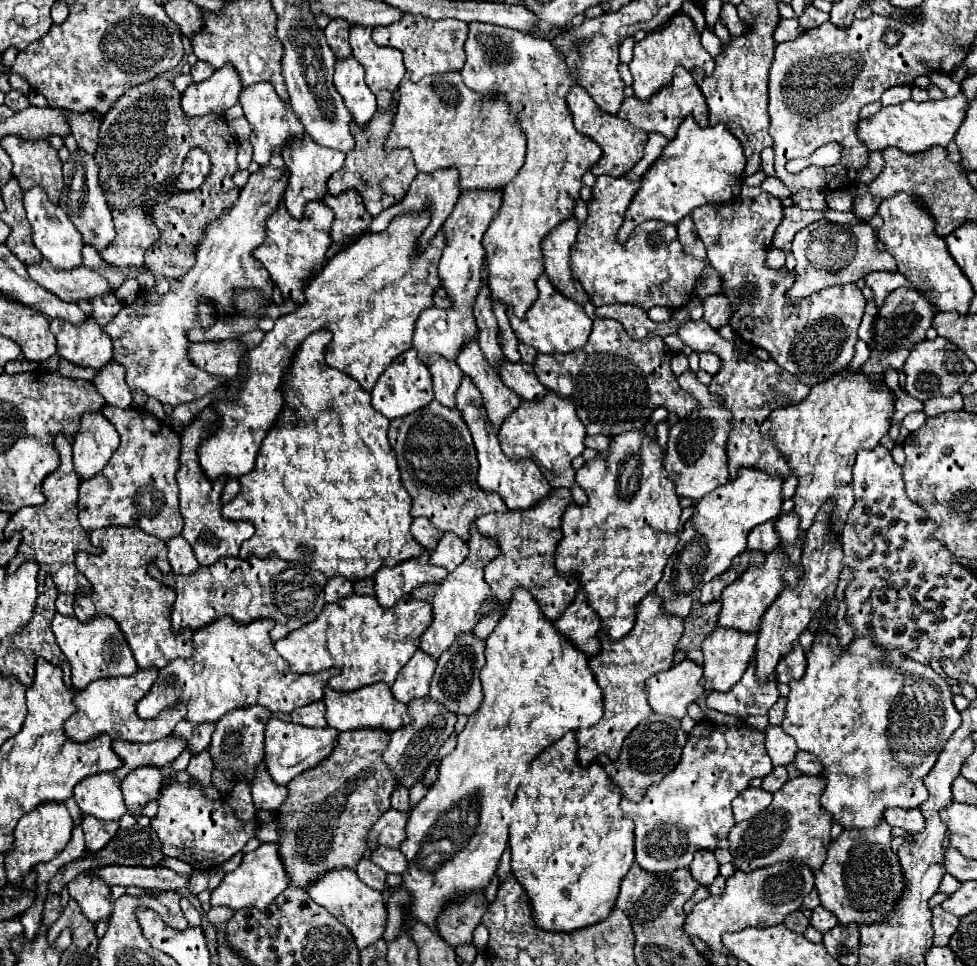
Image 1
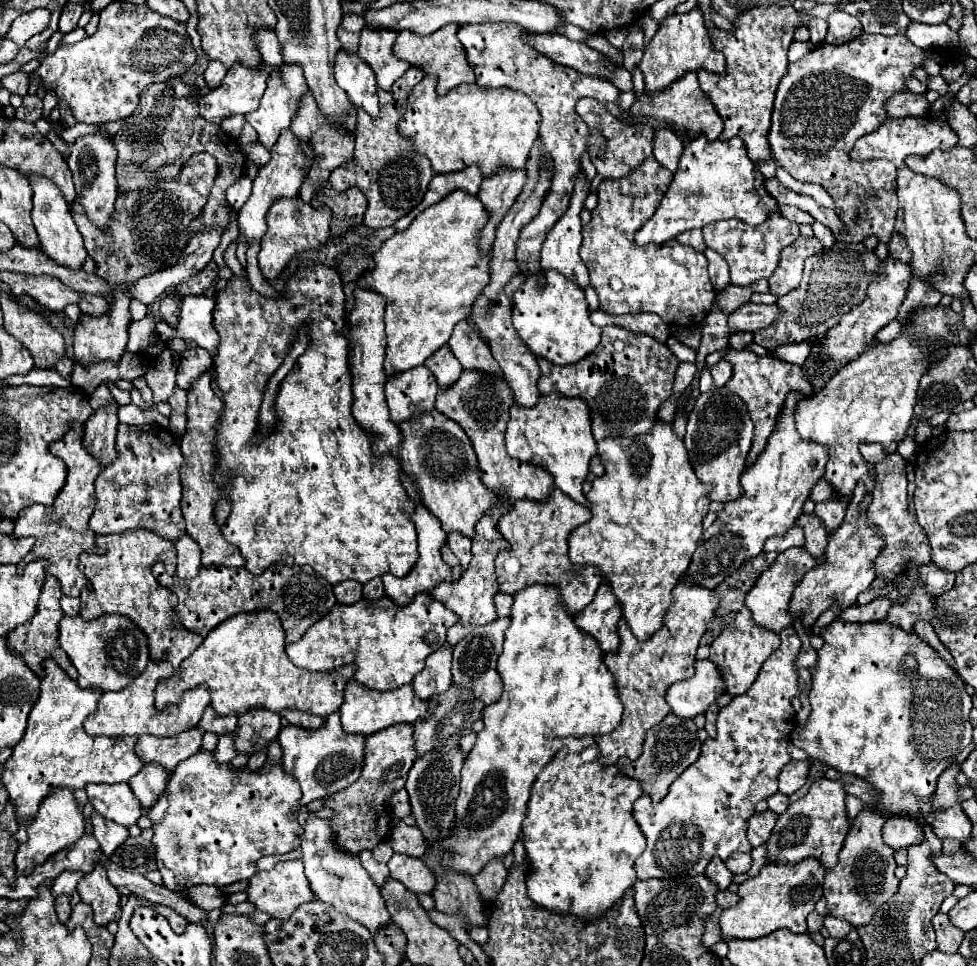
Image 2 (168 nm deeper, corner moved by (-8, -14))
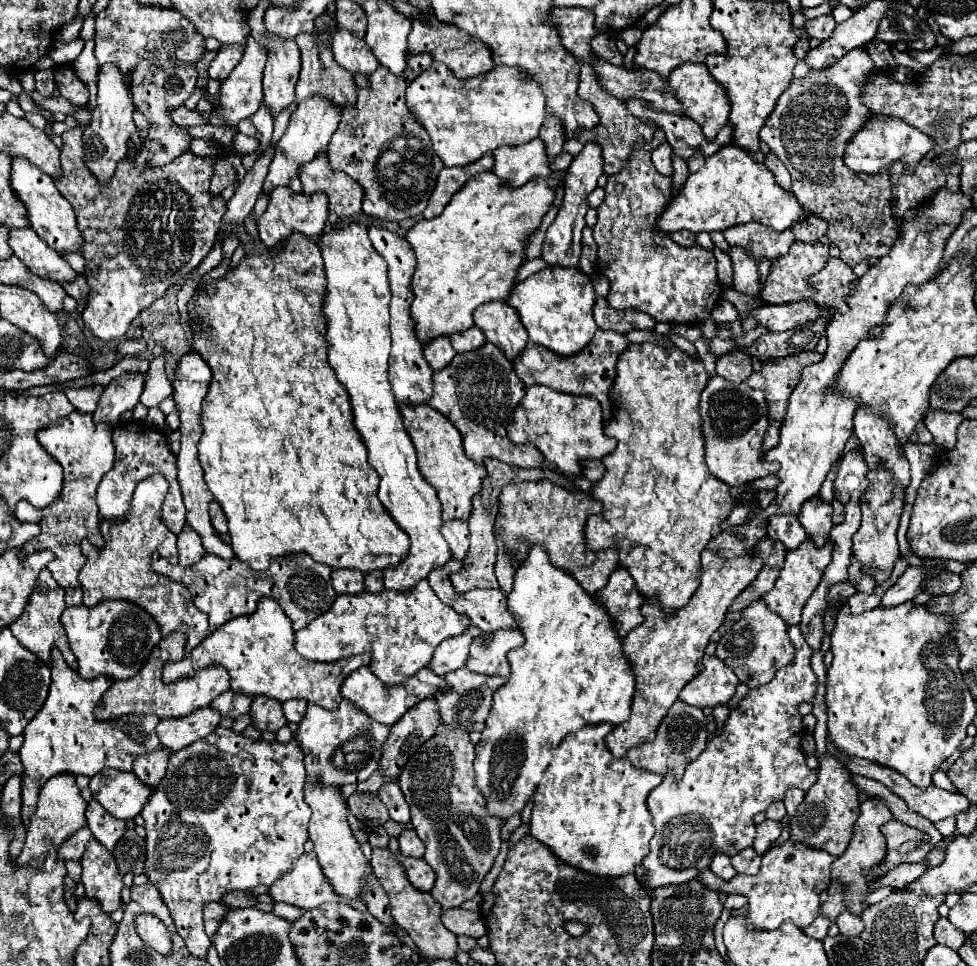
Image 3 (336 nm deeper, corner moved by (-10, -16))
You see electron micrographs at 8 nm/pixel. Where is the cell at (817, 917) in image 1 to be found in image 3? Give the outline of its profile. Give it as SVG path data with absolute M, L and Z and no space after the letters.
M842 912L836 920L838 928L840 928L840 934L844 936L860 936L860 932L864 930L864 924L860 920L860 916L854 916L850 912Z

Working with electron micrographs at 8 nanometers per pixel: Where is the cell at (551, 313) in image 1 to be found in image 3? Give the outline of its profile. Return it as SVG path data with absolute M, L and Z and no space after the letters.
M544 268L520 282L508 298L508 304L518 310L530 340L558 356L574 356L590 344L598 330L592 318L594 302L596 296L590 278L574 268Z

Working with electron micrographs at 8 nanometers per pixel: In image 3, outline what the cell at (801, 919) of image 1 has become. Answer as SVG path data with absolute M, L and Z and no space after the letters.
M836 882L830 884L830 888L828 888L828 900L820 906L820 916L824 916L824 918L834 922L836 916L844 910L844 902L840 898L842 898L842 890L836 888Z

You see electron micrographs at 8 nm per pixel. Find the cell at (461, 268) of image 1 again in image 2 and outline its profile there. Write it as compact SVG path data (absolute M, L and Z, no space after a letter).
M498 170L496 174L482 180L478 198L490 210L490 220L482 230L480 250L488 252L494 242L496 226L502 222L504 214L510 210L526 182L526 170Z

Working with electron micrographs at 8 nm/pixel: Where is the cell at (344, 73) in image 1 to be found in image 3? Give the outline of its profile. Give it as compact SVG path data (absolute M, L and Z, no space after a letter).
M340 28L334 36L332 54L344 70L348 70L352 74L362 74L366 78L370 76L370 72L374 72L380 66L378 60L374 58L374 54L370 52L370 48L366 48L366 42L354 38L344 28Z

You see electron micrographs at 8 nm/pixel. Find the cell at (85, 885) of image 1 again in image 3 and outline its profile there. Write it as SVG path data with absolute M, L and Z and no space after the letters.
M94 838L82 858L82 884L86 886L86 896L100 902L102 912L112 914L122 906L122 874L118 872L112 852L108 852Z

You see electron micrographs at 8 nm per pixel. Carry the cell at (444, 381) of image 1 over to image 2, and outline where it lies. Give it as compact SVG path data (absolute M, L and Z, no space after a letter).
M446 346L436 350L436 354L432 354L432 358L428 358L428 362L424 362L424 364L432 370L440 388L452 386L452 382L456 382L456 378L460 378L460 374L462 374L460 362L452 354L452 350Z

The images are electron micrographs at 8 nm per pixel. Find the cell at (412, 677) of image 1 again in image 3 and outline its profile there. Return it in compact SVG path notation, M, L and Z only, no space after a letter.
M468 626L466 632L458 634L458 636L452 636L448 640L444 640L436 652L434 652L434 658L430 662L430 670L436 674L436 676L446 676L448 672L454 672L458 668L464 666L466 658L468 658L468 646L470 642L480 636L482 630L476 628L476 626Z

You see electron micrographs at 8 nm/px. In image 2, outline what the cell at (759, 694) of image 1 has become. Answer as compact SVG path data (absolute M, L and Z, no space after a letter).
M784 628L780 632L782 644L772 654L756 682L750 686L750 690L742 696L734 696L728 706L724 706L718 714L718 736L712 740L708 738L702 744L700 758L688 766L680 778L670 786L670 792L666 798L660 802L652 802L648 794L640 796L634 802L634 818L640 824L640 830L644 832L648 846L646 850L638 856L636 860L636 874L638 880L650 880L650 878L680 878L680 876L698 876L704 874L708 862L714 856L720 856L726 860L732 852L750 852L752 846L746 838L746 828L748 828L748 818L754 814L756 802L770 798L772 794L778 792L778 774L786 764L792 762L788 754L788 744L790 744L790 732L794 728L794 708L792 708L792 698L800 694L800 684L798 684L798 670L796 670L796 658L800 652L800 638L796 630Z

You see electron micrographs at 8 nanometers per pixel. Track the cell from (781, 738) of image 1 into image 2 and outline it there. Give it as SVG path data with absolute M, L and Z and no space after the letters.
M794 762L792 766L786 766L778 778L780 780L780 792L790 796L796 790L800 790L806 784L808 766L810 766L810 762Z

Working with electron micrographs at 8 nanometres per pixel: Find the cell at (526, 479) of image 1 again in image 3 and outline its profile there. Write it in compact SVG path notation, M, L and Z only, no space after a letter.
M486 342L480 350L456 354L450 366L434 372L434 396L428 404L460 430L466 456L476 464L484 466L488 458L494 458L510 466L544 468L544 456L538 448L516 446L506 436L510 416L524 394L526 386L516 376L510 360L498 346Z

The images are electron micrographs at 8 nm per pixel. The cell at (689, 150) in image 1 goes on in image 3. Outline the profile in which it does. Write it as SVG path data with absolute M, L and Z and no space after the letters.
M728 144L712 156L694 152L686 164L686 184L682 184L682 192L678 192L678 196L666 204L662 216L658 216L658 222L654 224L656 232L672 234L676 230L690 230L698 234L726 230L730 226L746 222L760 222L768 228L774 228L776 232L782 232L806 216L798 200L792 194L784 192L776 184L772 172L768 172L764 164L754 162L750 152L744 148Z

